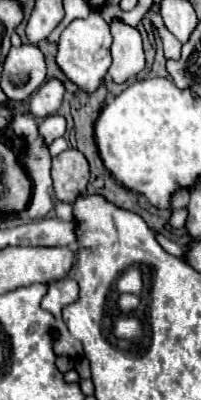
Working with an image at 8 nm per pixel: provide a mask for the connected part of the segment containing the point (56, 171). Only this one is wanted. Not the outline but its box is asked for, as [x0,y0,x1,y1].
[51,150,89,202]

